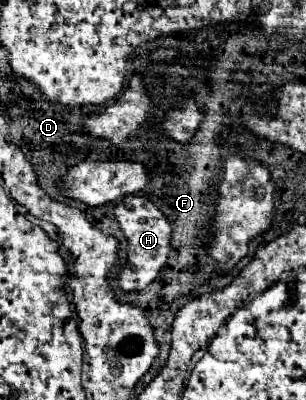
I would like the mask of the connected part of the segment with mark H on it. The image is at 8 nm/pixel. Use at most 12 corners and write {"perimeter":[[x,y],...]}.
{"perimeter":[[142,196],[114,218],[128,240],[122,292],[144,290],[170,254],[170,222]]}

